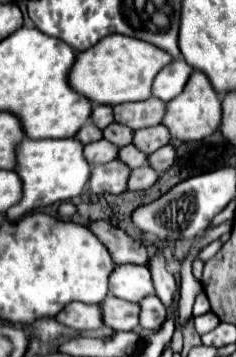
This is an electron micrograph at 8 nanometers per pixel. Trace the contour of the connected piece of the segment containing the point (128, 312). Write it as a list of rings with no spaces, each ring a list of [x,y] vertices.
[[[107,296],[103,302],[105,308],[105,326],[115,332],[133,332],[139,328],[139,306],[119,300],[115,296]]]

